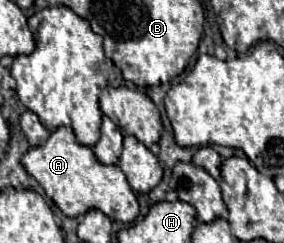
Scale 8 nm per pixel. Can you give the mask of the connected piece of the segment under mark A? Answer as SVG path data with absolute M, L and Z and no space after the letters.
M57 127L45 145L31 147L21 161L27 173L39 181L47 197L51 197L67 217L79 217L89 209L99 209L115 221L131 223L139 215L137 197L131 191L123 171L117 165L99 163L91 147L75 141L69 127Z

